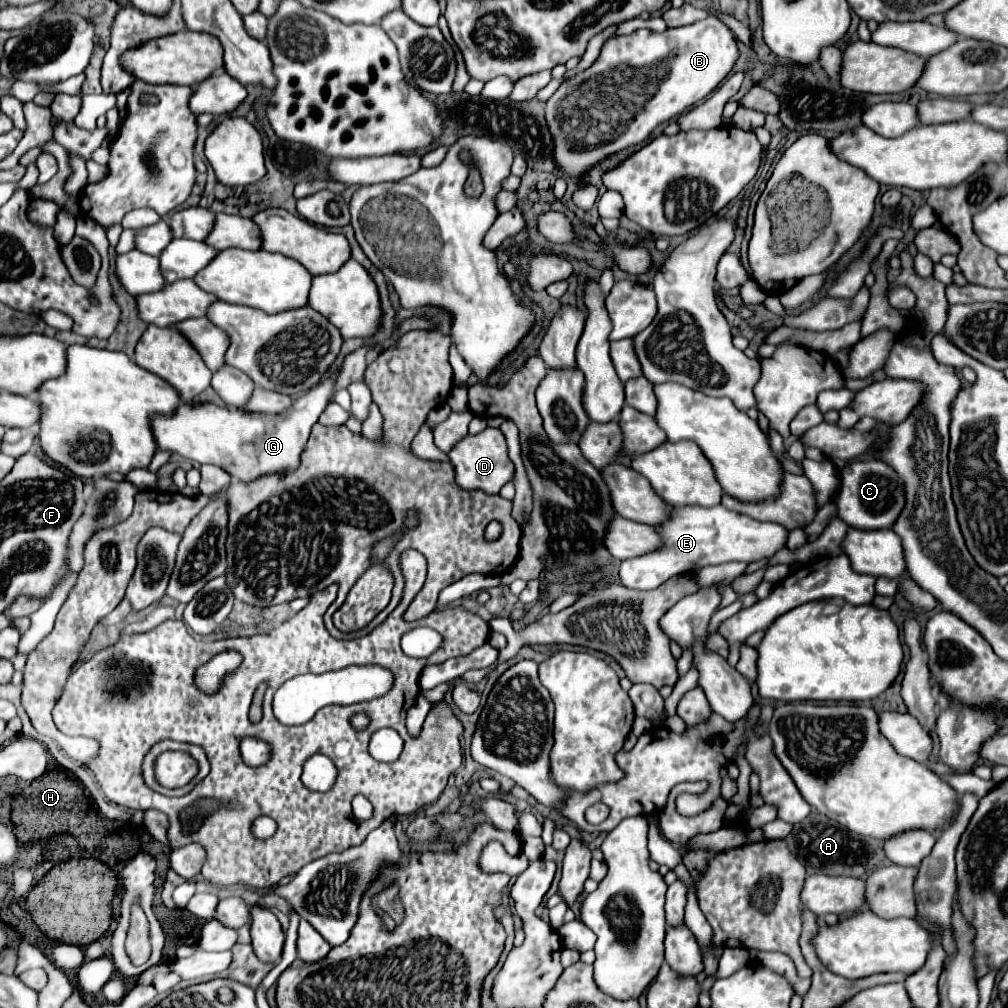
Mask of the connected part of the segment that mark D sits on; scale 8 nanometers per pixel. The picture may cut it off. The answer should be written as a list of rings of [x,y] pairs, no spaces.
[[[486,427],[478,435],[462,437],[462,441],[454,443],[454,447],[448,451],[448,457],[454,467],[454,477],[456,477],[458,487],[462,487],[466,491],[480,489],[486,495],[496,495],[500,491],[500,487],[506,481],[510,481],[510,477],[514,473],[514,465],[508,459],[506,439],[500,429],[492,429],[492,427]]]

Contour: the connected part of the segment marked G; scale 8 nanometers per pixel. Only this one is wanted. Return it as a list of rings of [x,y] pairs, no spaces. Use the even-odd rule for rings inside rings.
[[[338,367],[314,389],[294,399],[290,409],[282,413],[246,413],[232,407],[204,403],[198,407],[180,405],[170,415],[154,415],[150,417],[150,427],[156,437],[156,447],[158,451],[176,453],[198,465],[218,465],[240,481],[252,481],[274,471],[296,469],[312,425],[332,401],[334,381],[340,371],[342,367]]]

